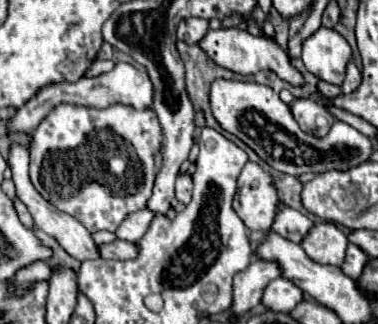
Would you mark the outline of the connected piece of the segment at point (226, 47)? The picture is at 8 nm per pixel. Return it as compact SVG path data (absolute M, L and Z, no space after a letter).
M235 27L231 29L219 29L219 31L209 31L199 47L221 67L233 71L233 73L239 73L239 75L251 75L251 73L257 73L261 69L271 69L273 73L277 73L277 77L281 77L283 81L287 81L289 85L293 87L303 87L305 85L305 79L303 75L291 65L291 61L287 59L285 51L269 37L253 37L249 35L247 31L239 31Z

